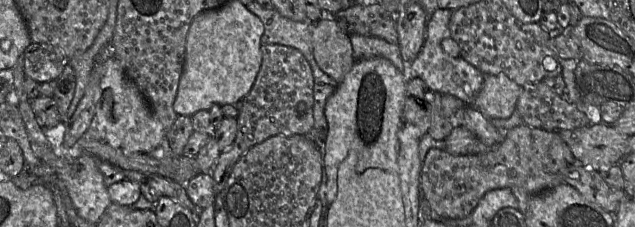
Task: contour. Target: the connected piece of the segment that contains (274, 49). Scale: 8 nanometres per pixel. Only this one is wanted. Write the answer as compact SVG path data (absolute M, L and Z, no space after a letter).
M281 44L262 45L262 62L249 94L240 102L237 135L232 146L221 152L211 170L216 192L223 191L234 165L253 146L276 135L312 135L313 87L311 67L303 54Z

